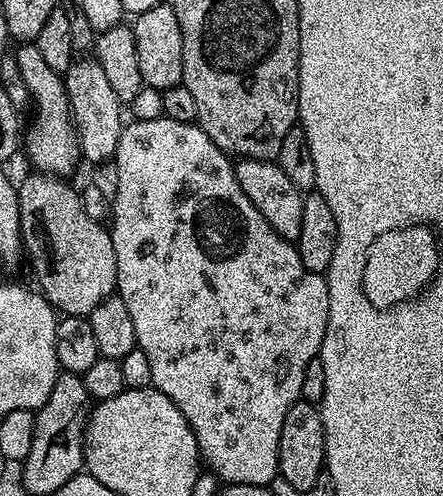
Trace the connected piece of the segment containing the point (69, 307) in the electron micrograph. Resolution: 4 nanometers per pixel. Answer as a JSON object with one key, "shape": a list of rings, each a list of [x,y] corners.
{"shape":[[[37,170],[31,171],[31,176],[27,178],[23,184],[17,185],[18,190],[18,205],[20,206],[20,230],[22,231],[22,246],[25,255],[30,256],[30,264],[34,267],[34,276],[37,287],[40,289],[43,296],[49,304],[52,305],[62,316],[84,316],[89,317],[92,310],[96,310],[96,306],[100,306],[100,302],[104,302],[104,298],[115,295],[118,287],[118,275],[116,274],[116,250],[112,250],[112,238],[109,231],[99,221],[93,220],[88,216],[84,210],[84,202],[82,201],[82,193],[76,187],[73,188],[63,177],[59,175],[50,175],[46,172],[39,172]]]}

